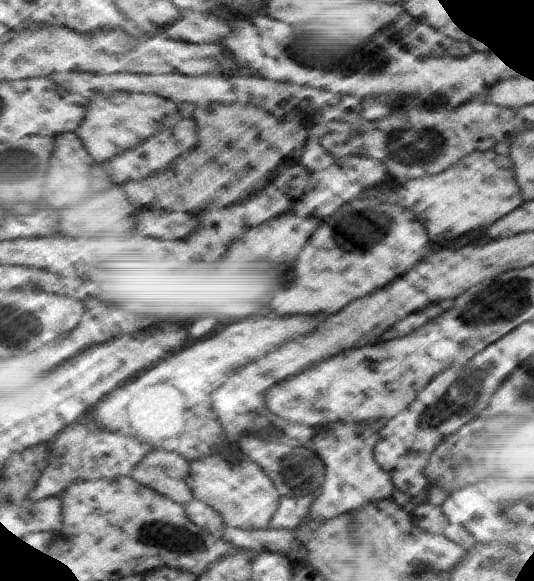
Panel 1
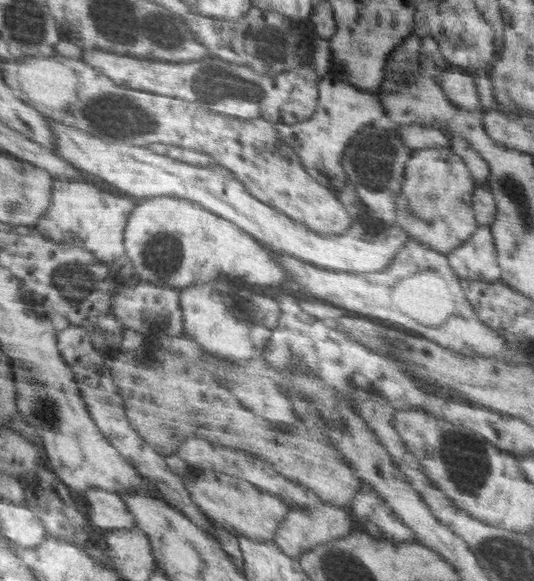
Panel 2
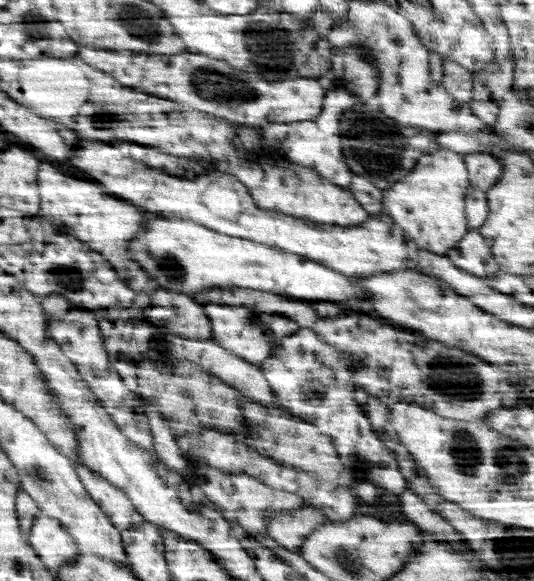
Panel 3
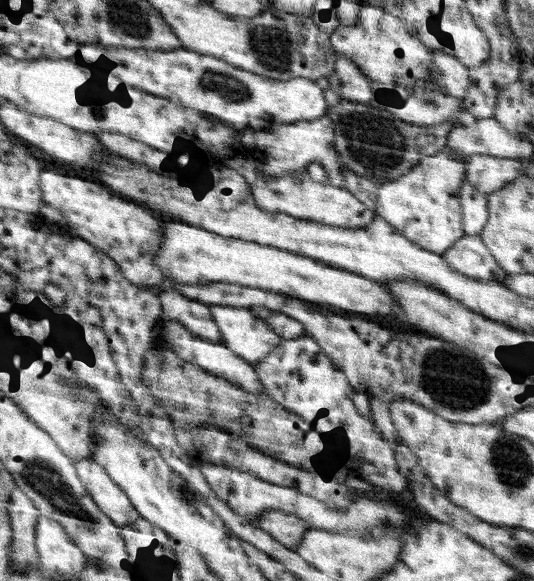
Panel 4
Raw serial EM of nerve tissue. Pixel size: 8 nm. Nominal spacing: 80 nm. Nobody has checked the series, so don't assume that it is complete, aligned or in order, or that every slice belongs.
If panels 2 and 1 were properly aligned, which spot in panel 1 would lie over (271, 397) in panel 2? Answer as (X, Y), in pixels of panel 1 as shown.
(181, 233)

